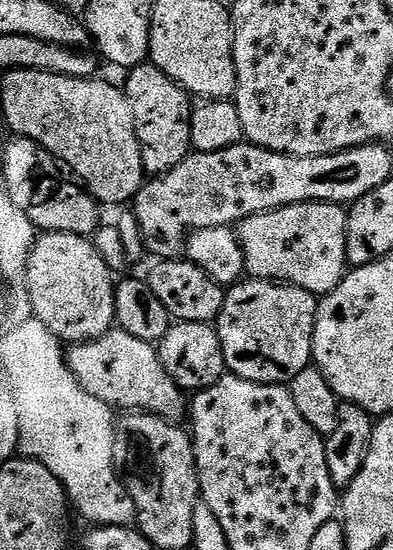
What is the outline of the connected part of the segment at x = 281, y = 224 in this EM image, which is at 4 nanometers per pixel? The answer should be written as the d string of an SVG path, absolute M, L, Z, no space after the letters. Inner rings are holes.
M292 204L282 208L272 208L270 212L260 212L242 220L236 229L241 239L245 255L246 273L254 280L271 280L283 284L292 284L320 298L335 290L347 271L347 212L339 204Z

